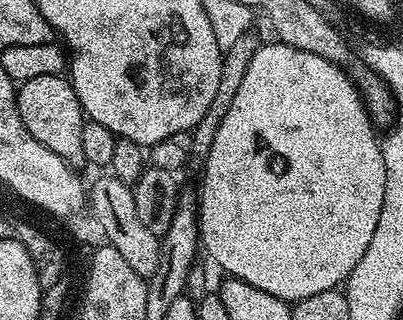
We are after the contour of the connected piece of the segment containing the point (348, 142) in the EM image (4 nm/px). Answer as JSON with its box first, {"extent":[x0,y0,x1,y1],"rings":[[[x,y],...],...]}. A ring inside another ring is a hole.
{"extent":[199,44,385,300],"rings":[[[276,44],[277,46],[265,46],[261,51],[252,55],[252,61],[249,68],[243,77],[243,82],[239,85],[239,90],[235,95],[235,100],[231,103],[231,108],[219,124],[217,135],[214,138],[214,143],[211,144],[210,156],[203,165],[203,177],[205,183],[199,191],[199,217],[201,224],[201,246],[222,266],[226,271],[226,275],[243,280],[247,284],[255,284],[255,288],[263,288],[263,292],[271,292],[271,296],[279,296],[286,300],[300,300],[307,296],[315,296],[324,290],[331,290],[340,287],[342,283],[349,277],[349,273],[355,268],[355,264],[359,264],[359,260],[363,256],[363,252],[367,252],[367,244],[371,244],[371,236],[375,236],[375,224],[379,224],[379,212],[383,208],[383,188],[385,187],[385,155],[382,147],[379,145],[379,138],[375,133],[375,127],[370,119],[369,111],[365,109],[364,102],[361,101],[361,95],[357,93],[357,87],[354,86],[348,74],[341,69],[340,66],[331,64],[327,60],[323,60],[319,56],[315,56],[306,50],[296,50],[294,46],[286,46],[284,44]]]}

